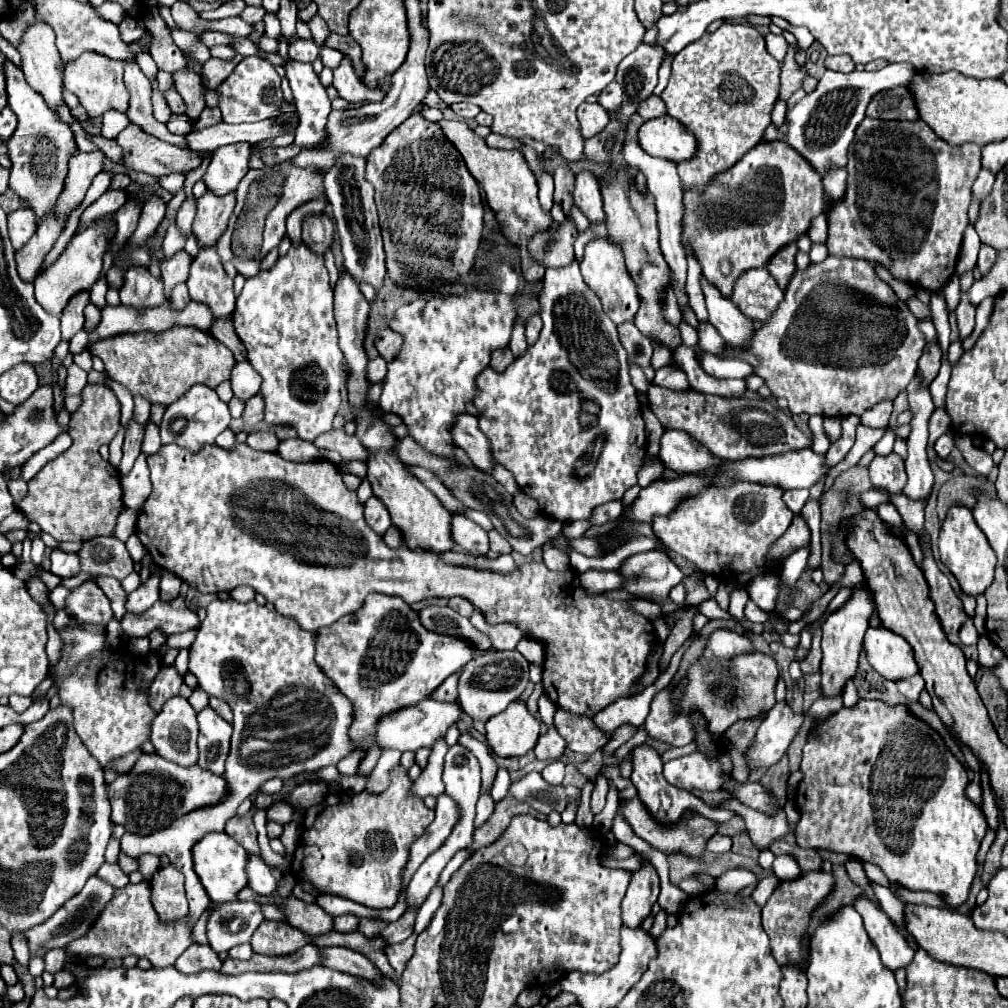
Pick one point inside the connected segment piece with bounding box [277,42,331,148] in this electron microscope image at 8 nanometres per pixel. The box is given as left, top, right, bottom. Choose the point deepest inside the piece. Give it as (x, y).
(313, 106)

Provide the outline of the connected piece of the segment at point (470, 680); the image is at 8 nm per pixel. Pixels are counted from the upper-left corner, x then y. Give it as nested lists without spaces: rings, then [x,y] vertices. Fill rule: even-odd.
[[[489,648],[477,654],[471,662],[461,668],[459,674],[459,704],[473,720],[489,720],[503,712],[509,702],[519,698],[529,682],[529,662],[517,650],[495,650]]]

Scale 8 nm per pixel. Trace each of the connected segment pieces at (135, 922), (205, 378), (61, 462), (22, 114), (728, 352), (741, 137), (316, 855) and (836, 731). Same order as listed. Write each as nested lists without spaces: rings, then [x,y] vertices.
[[[141,880],[139,884],[127,884],[113,892],[113,898],[99,914],[95,924],[81,938],[65,946],[67,954],[77,960],[89,960],[93,956],[115,960],[125,956],[147,958],[155,968],[173,966],[175,960],[191,946],[191,928],[187,926],[187,916],[181,922],[163,924],[157,918],[157,912],[149,898],[149,882]]]
[[[173,326],[165,332],[135,332],[119,334],[87,348],[105,362],[109,376],[123,384],[133,396],[145,398],[151,406],[171,406],[189,386],[205,384],[209,388],[229,380],[235,358],[227,346],[217,342],[211,334],[193,326]]]
[[[87,384],[81,398],[83,402],[79,410],[71,414],[69,422],[69,434],[73,434],[71,448],[37,472],[29,482],[27,496],[19,502],[19,508],[29,520],[37,522],[41,530],[49,532],[55,540],[81,542],[93,536],[111,536],[119,510],[123,510],[119,474],[99,454],[99,446],[109,444],[121,428],[121,404],[111,388],[99,384]]]
[[[5,60],[3,64],[5,68],[5,78],[7,78],[7,94],[9,94],[9,106],[11,110],[17,114],[19,118],[19,126],[15,130],[15,134],[9,138],[7,148],[9,148],[9,160],[13,162],[11,166],[11,178],[9,178],[9,188],[19,196],[19,198],[29,198],[29,208],[33,208],[33,212],[37,214],[37,220],[43,218],[47,212],[53,210],[57,196],[61,192],[65,174],[67,174],[67,162],[69,162],[69,154],[77,148],[75,140],[73,140],[73,132],[71,128],[61,122],[43,102],[43,98],[31,90],[23,78],[23,72],[19,66],[15,66],[11,60]]]
[[[829,256],[821,264],[809,264],[807,270],[797,270],[785,288],[781,306],[753,330],[747,346],[733,348],[725,344],[725,356],[751,364],[753,372],[765,380],[765,386],[775,398],[789,400],[791,414],[805,412],[839,418],[849,414],[861,416],[877,402],[895,400],[897,394],[905,390],[927,342],[919,332],[911,310],[889,306],[889,296],[895,296],[893,288],[875,274],[867,260]]]
[[[723,22],[717,32],[703,34],[697,42],[691,42],[675,56],[671,78],[661,98],[667,104],[667,114],[687,126],[697,140],[695,156],[677,166],[683,188],[705,190],[717,174],[729,170],[763,140],[763,132],[771,124],[771,112],[779,94],[779,74],[781,66],[767,52],[765,38],[749,24]]]
[[[399,764],[389,772],[391,784],[385,792],[327,796],[324,803],[307,808],[301,844],[291,858],[297,880],[309,882],[321,894],[341,896],[371,908],[391,908],[401,892],[401,866],[409,858],[409,846],[433,822],[435,812],[413,794],[413,780]]]
[[[861,698],[855,706],[841,708],[831,718],[823,720],[815,728],[811,728],[811,732],[807,736],[807,742],[805,742],[805,748],[803,748],[803,760],[801,760],[799,770],[803,772],[803,780],[797,786],[799,796],[795,796],[795,804],[799,808],[801,820],[797,824],[795,836],[797,836],[797,844],[801,848],[827,848],[827,850],[833,850],[833,852],[851,854],[851,856],[855,856],[859,860],[877,864],[885,872],[885,876],[889,880],[899,882],[907,890],[935,892],[949,906],[959,906],[961,902],[967,900],[969,888],[971,888],[971,882],[973,882],[975,870],[977,870],[977,856],[975,854],[979,852],[981,840],[983,840],[983,836],[987,832],[987,820],[985,820],[985,814],[983,814],[981,806],[971,802],[967,798],[967,794],[965,794],[965,790],[969,786],[965,766],[951,754],[951,750],[947,748],[943,738],[937,734],[937,730],[933,730],[925,720],[917,718],[907,706],[901,706],[901,704],[895,706],[895,704],[885,704],[883,700],[865,700],[865,698]]]

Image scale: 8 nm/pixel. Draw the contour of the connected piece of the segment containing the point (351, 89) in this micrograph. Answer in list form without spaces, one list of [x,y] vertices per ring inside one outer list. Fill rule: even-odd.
[[[345,56],[333,72],[335,72],[333,86],[339,90],[341,98],[345,98],[349,102],[361,102],[361,100],[379,102],[385,98],[385,92],[381,92],[381,90],[365,90],[363,82],[355,74],[355,68],[353,68],[353,62],[349,56]]]

